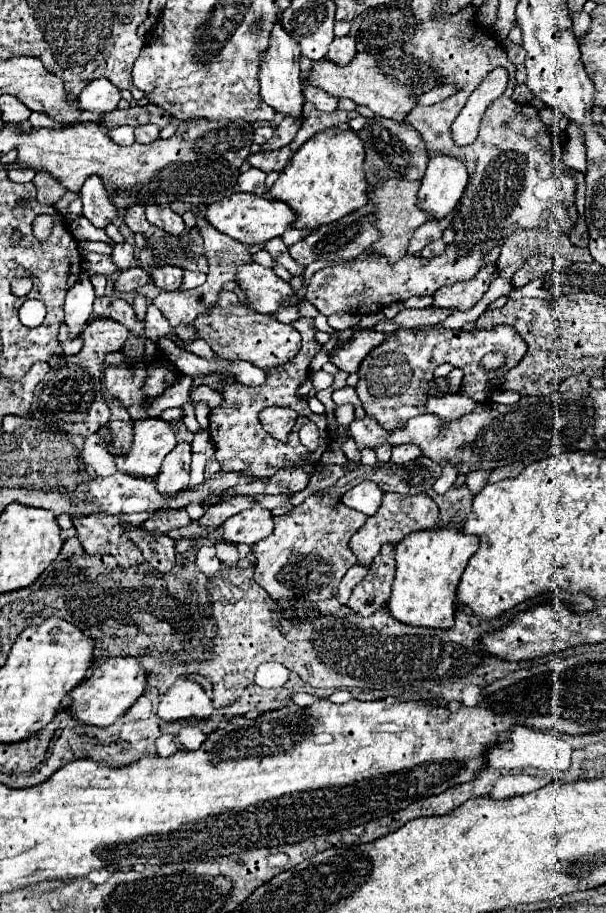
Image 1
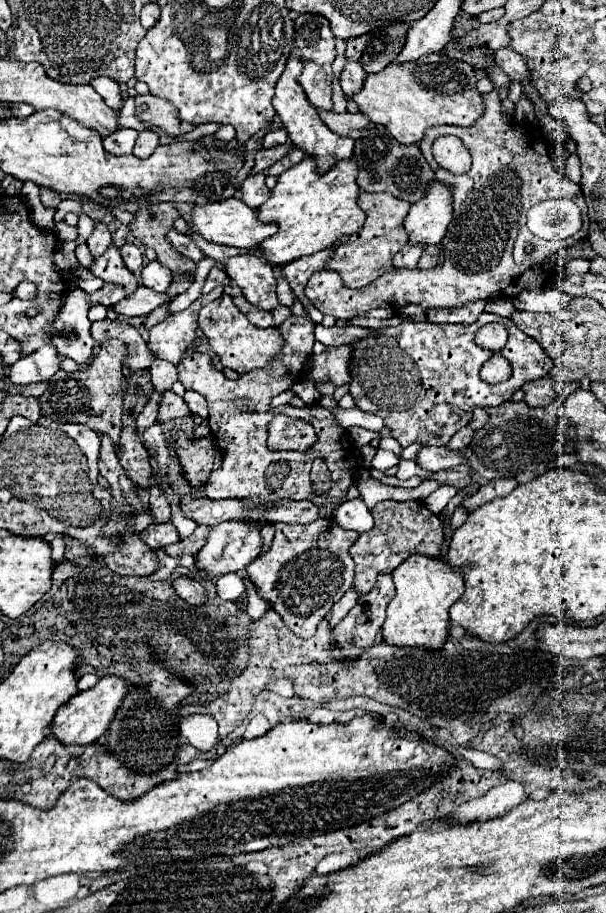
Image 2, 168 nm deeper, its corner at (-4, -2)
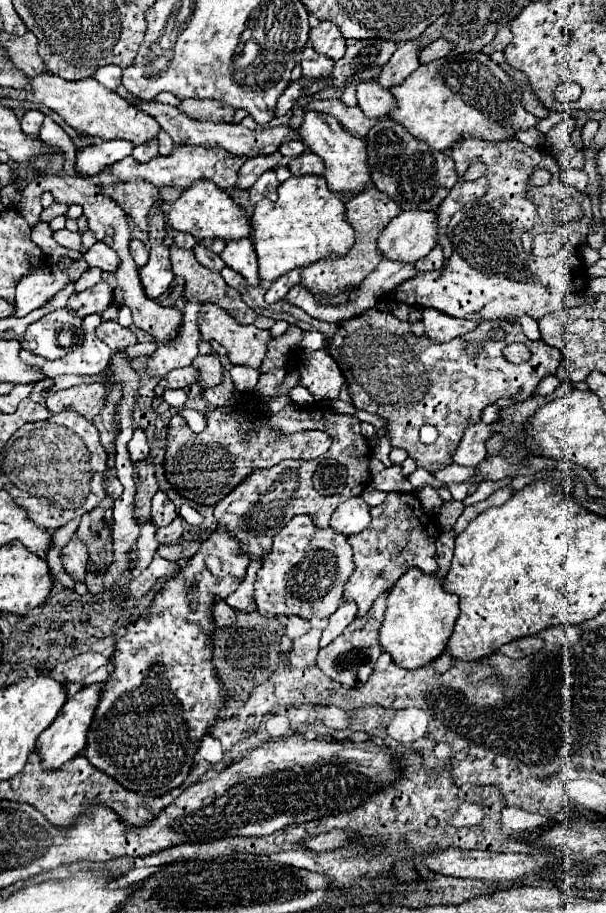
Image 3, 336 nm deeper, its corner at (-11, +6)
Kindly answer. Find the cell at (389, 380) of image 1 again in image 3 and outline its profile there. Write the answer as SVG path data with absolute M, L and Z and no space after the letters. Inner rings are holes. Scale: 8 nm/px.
M370 309L360 317L338 323L338 331L332 337L326 337L326 351L336 359L342 375L346 377L352 405L356 409L384 417L388 421L386 433L390 437L390 445L406 449L408 455L416 461L416 465L424 467L432 475L454 463L450 455L452 449L458 447L464 435L464 429L480 421L484 407L496 403L500 397L514 397L516 401L526 401L546 375L554 375L558 371L558 365L562 359L556 347L550 347L542 341L528 341L520 325L512 321L482 321L474 331L466 333L464 337L456 337L448 343L432 343L426 337L416 337L412 333L406 333L404 321L396 319L392 313L376 311L376 309ZM492 329L504 329L506 337L502 341L490 339ZM468 339L484 341L484 351L480 355L468 355L464 351L464 345ZM514 341L524 343L532 353L532 357L522 365L508 363L502 357L504 345L514 343ZM422 425L434 425L438 429L438 439L432 445L424 445L420 441L418 433Z

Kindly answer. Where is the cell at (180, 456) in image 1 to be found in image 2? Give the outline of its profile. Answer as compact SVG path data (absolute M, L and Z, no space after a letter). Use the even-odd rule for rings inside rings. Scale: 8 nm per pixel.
M155 483L155 485L149 489L149 495L151 495L149 505L151 505L151 513L153 513L155 521L157 521L157 523L169 521L169 519L171 519L171 505L169 505L165 493L163 493L161 483Z

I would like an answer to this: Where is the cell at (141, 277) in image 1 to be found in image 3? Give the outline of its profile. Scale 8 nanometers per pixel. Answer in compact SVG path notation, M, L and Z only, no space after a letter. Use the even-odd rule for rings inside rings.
M100 281L86 291L70 295L66 309L78 315L80 319L84 319L86 315L102 313L104 309L108 309L112 303L112 297L114 297L114 289L106 281Z

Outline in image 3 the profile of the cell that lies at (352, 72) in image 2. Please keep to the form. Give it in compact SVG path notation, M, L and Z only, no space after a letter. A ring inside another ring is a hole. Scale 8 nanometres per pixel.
M374 79L358 83L356 95L358 95L358 107L364 111L368 119L388 117L390 111L396 109L396 99L392 99L392 93L384 91Z

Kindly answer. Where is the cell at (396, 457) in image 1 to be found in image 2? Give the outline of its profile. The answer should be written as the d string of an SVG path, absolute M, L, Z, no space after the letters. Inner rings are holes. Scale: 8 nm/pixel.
M421 447L415 463L425 469L425 471L439 471L439 469L449 469L455 465L465 463L465 457L459 451L451 451L449 447Z

